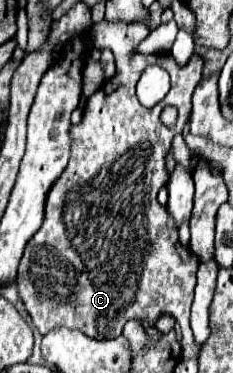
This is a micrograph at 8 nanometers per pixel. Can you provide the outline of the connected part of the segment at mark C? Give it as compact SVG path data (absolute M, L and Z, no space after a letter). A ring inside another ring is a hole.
M101 21L101 23L95 23L91 27L91 35L93 35L93 45L95 47L109 47L115 55L115 75L111 79L105 81L105 85L89 99L89 107L85 107L85 115L83 115L83 121L81 125L75 125L71 127L71 161L69 161L69 167L67 171L61 175L61 179L57 179L57 183L53 185L53 189L49 191L49 197L47 197L47 207L45 207L45 221L41 225L41 229L33 235L33 239L27 243L25 247L25 253L21 257L21 263L19 263L19 273L17 273L17 287L19 287L19 295L21 299L25 301L25 307L33 319L33 325L39 329L41 335L53 331L55 327L71 327L71 329L79 329L83 331L85 335L89 337L95 337L95 339L115 339L123 333L123 325L129 321L129 319L147 319L149 325L153 325L161 315L171 315L177 319L177 323L181 325L181 331L183 331L183 339L181 339L181 347L183 347L183 357L193 357L193 355L199 355L199 345L193 341L193 333L191 333L191 325L189 325L189 309L191 309L191 303L193 303L193 289L195 289L195 273L197 273L197 267L199 267L199 257L191 253L189 261L183 261L177 253L177 243L167 243L167 209L159 205L157 201L157 193L163 185L167 185L167 169L165 169L165 153L171 151L171 141L173 137L183 129L183 121L187 119L189 111L191 111L191 95L193 95L193 89L197 87L197 83L201 81L201 69L203 69L203 59L193 55L191 61L185 65L185 67L179 67L175 63L175 59L171 55L139 55L139 53L133 53L133 49L149 35L147 27L143 23L123 23L123 21ZM149 65L159 65L163 67L169 75L171 75L171 91L167 93L165 101L161 101L159 105L155 105L153 109L145 109L143 105L139 105L137 101L137 95L135 95L135 85L141 77L141 73L145 71L145 67ZM165 107L175 107L177 109L177 123L173 127L167 127L161 123L161 111ZM71 203L71 241L67 237L67 229L65 229L65 219L63 219L63 209L65 205Z

